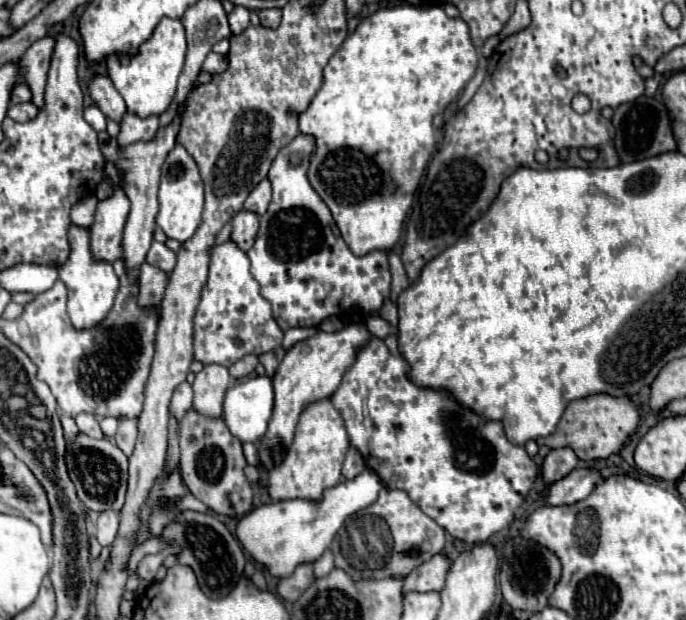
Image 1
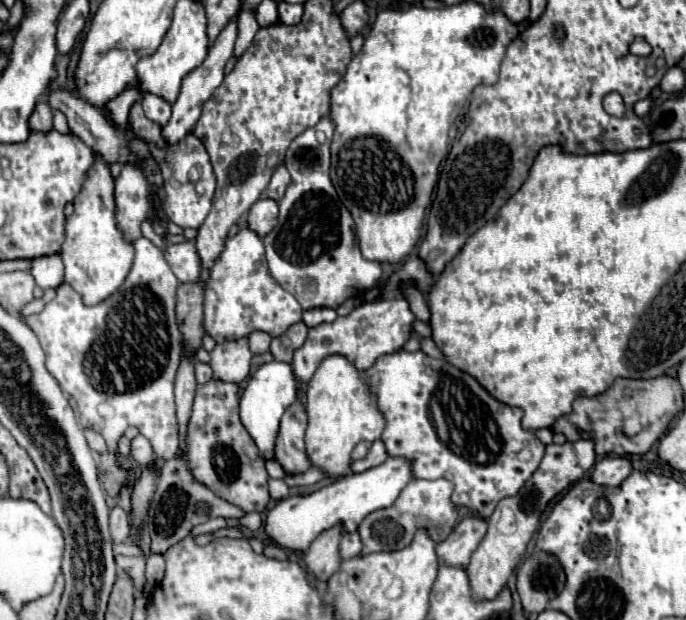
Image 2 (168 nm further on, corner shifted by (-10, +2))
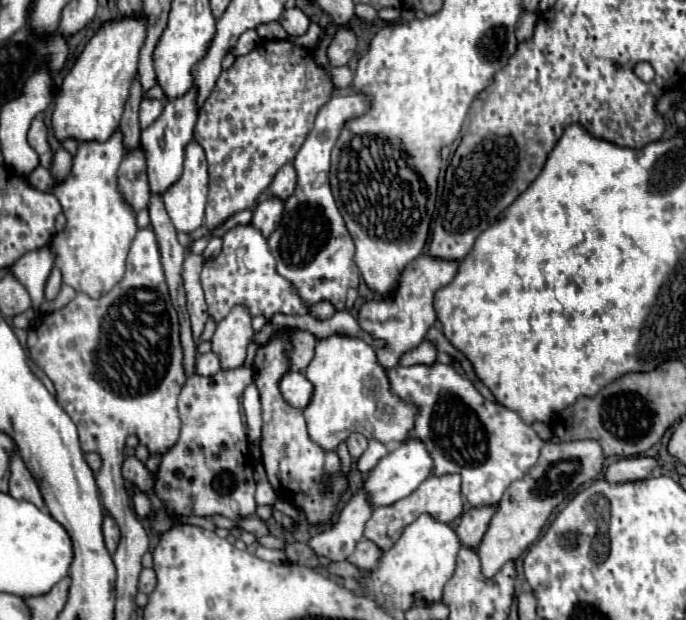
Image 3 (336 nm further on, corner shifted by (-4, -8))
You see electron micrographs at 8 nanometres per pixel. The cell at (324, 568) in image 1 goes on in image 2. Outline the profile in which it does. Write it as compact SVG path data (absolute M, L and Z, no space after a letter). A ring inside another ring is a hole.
M348 532L342 538L342 544L340 544L340 556L342 556L342 560L350 560L350 558L358 556L360 550L362 550L362 542L360 542L358 532Z

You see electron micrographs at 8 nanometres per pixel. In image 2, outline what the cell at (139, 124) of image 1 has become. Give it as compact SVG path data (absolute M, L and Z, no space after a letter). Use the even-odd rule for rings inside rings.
M146 92L146 94L142 96L142 108L144 108L144 114L146 114L150 120L154 120L154 122L158 122L158 124L162 124L162 126L170 120L172 106L170 106L164 98L160 98L160 96L156 96L156 94Z

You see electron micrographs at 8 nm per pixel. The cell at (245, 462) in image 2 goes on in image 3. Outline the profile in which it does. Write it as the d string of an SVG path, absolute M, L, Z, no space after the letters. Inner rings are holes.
M240 366L238 370L220 370L214 376L190 376L180 392L178 412L182 420L180 438L174 448L170 448L158 466L154 492L156 496L166 502L172 510L178 510L182 516L214 516L220 514L224 518L242 518L242 516L256 516L256 500L254 500L254 476L252 476L252 458L250 446L246 440L246 428L240 416L240 396L246 384L254 382L252 368Z

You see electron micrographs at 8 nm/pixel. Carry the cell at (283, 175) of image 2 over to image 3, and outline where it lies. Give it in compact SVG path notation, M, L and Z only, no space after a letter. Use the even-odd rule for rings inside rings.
M286 164L274 176L274 180L270 184L270 194L276 196L276 198L280 198L280 200L286 200L294 192L294 186L296 186L294 168L292 168L292 164Z

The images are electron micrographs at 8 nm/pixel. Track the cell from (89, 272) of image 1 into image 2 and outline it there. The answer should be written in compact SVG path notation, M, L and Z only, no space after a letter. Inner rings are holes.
M96 154L88 180L84 180L74 204L74 214L66 220L66 236L60 248L60 258L66 266L66 282L84 298L84 304L94 306L114 294L132 268L134 244L124 238L116 220L114 178L110 166Z

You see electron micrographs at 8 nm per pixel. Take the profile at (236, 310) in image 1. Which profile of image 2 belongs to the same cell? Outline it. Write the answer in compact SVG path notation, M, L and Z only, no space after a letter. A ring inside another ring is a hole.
M242 228L236 236L224 242L224 250L214 260L208 282L204 288L204 328L216 340L250 336L254 330L264 330L270 336L280 336L294 322L302 320L302 308L298 300L280 288L272 276L268 276L268 264L264 256L262 238L250 228Z

